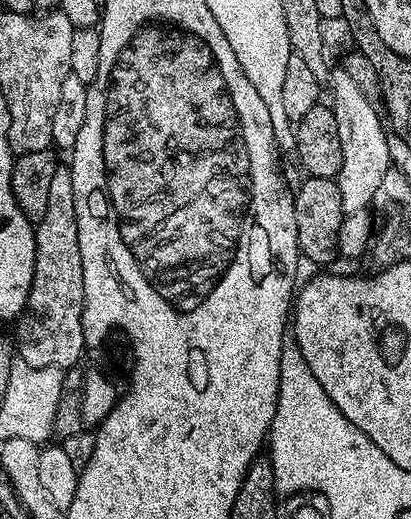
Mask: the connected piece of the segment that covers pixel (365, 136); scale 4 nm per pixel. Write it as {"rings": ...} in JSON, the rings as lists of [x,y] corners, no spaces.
{"rings":[[[342,68],[332,69],[329,74],[330,86],[329,105],[337,116],[337,136],[341,144],[341,168],[337,181],[343,213],[348,215],[367,210],[375,201],[377,188],[381,188],[388,181],[389,171],[393,166],[392,143],[387,142],[388,131],[385,129],[384,119],[376,103],[365,100],[365,92],[361,92],[357,84],[353,84],[349,72],[345,72]]]}

